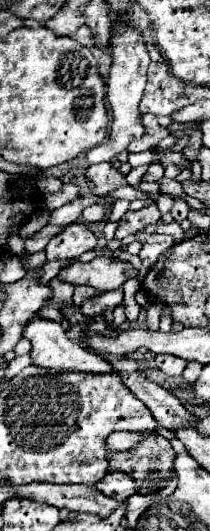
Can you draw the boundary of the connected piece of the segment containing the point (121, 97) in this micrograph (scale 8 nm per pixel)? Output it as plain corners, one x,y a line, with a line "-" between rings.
128,17
118,21
118,31
112,33
110,45
112,45
110,47
112,49
112,67
106,79
106,87
108,87
106,97
112,107
112,131
110,131
110,137
102,145
86,151
84,159
88,165
96,165
102,161
116,161
118,155
126,151
132,141
140,139
146,133
146,127
142,125
142,113
138,109
138,103
140,103
140,97
146,85
146,69
150,65
150,55
140,37
140,29
128,27

